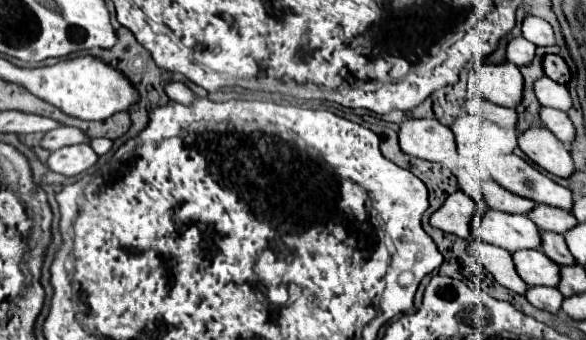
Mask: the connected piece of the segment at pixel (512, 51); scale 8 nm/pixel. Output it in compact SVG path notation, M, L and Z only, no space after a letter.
M513 37L507 45L507 61L515 63L517 67L531 63L535 57L535 45L523 37Z

